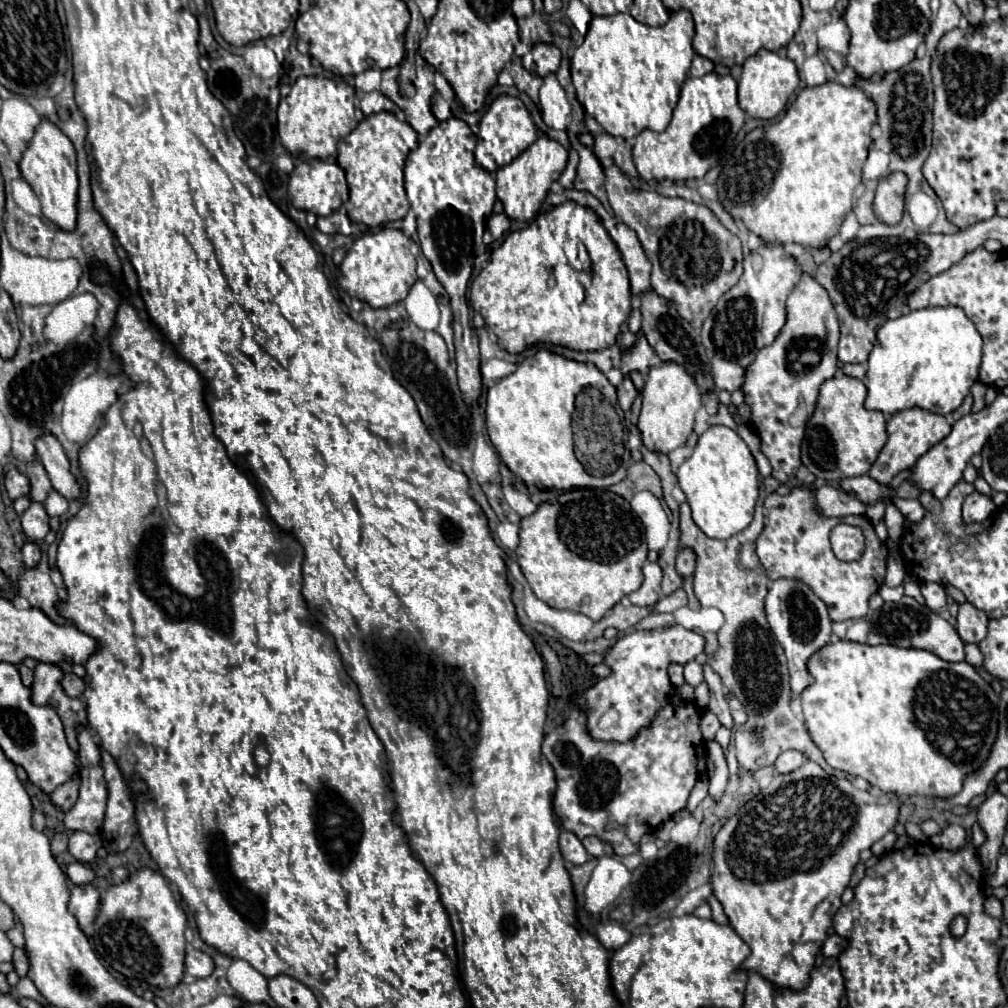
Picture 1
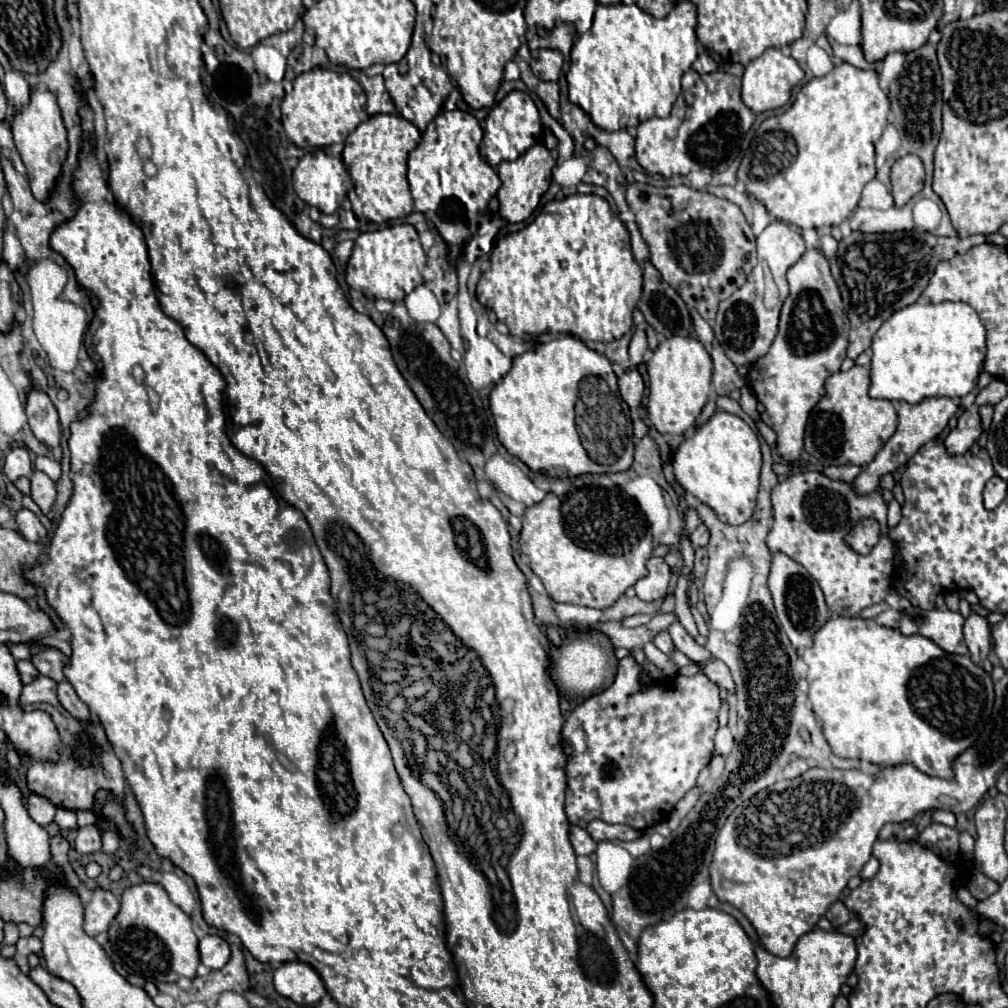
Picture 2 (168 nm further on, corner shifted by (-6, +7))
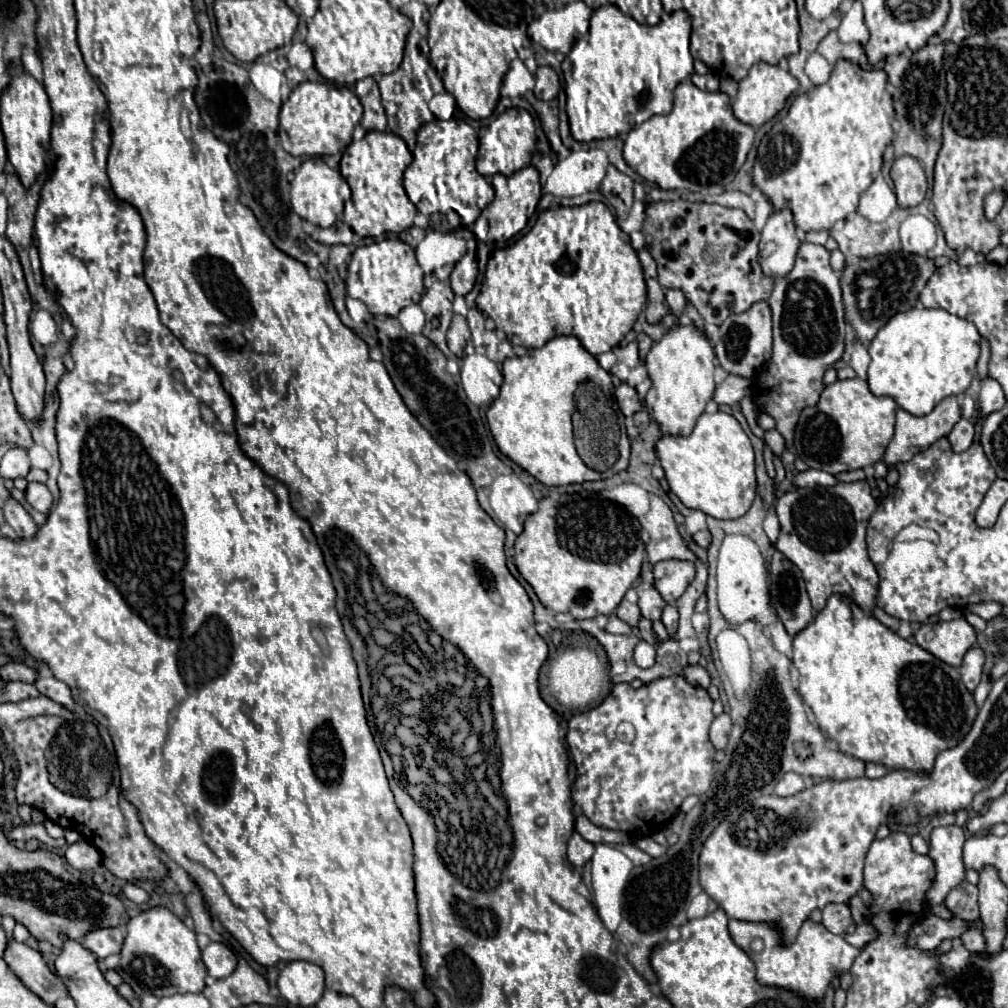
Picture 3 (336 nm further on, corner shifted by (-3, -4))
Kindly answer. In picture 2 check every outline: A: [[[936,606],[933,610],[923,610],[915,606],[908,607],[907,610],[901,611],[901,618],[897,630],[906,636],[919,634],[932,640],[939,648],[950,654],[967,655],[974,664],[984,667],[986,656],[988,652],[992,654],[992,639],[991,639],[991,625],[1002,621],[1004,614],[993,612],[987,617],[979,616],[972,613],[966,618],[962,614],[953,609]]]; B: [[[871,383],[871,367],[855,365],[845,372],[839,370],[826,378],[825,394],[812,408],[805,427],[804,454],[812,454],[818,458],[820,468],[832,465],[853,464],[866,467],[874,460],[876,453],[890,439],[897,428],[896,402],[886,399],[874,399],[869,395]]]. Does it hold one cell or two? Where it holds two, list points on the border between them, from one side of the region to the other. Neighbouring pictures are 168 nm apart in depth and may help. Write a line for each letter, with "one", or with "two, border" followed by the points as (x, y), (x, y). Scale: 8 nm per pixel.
A: two, border (965, 618), (962, 633), (967, 647), (967, 654)
B: one

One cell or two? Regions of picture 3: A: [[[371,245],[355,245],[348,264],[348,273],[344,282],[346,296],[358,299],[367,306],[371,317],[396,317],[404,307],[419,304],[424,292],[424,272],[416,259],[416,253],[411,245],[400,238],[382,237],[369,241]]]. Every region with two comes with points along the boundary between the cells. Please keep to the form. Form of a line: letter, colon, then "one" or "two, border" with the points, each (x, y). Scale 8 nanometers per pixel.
A: one

